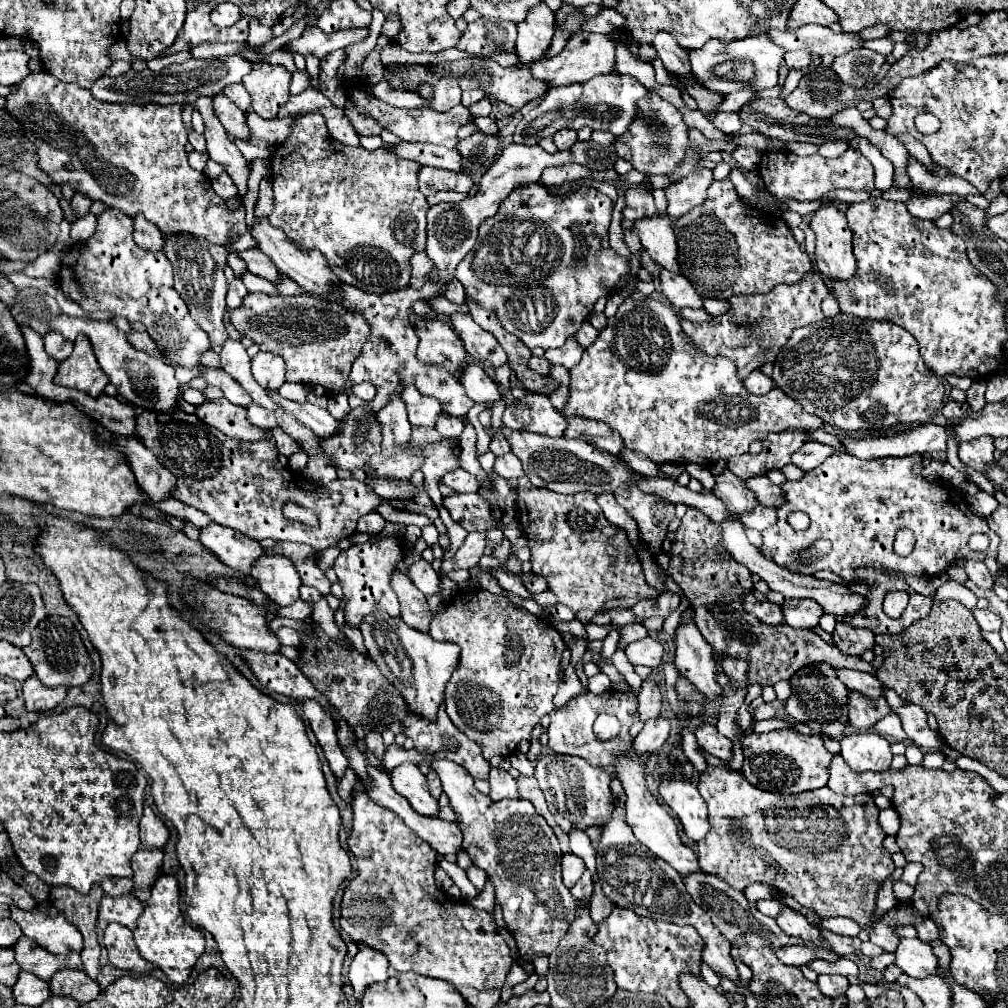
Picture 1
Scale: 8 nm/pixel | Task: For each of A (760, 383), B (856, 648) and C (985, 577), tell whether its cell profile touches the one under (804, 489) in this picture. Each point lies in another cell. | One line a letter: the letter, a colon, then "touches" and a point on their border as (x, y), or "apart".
A: apart
B: touches (858, 627)
C: touches (975, 559)

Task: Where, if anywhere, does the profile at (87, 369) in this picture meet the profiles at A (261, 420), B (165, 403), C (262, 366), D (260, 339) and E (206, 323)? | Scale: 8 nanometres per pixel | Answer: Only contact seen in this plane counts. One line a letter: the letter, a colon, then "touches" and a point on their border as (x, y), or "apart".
A: apart
B: touches (94, 354)
C: apart
D: apart
E: apart

